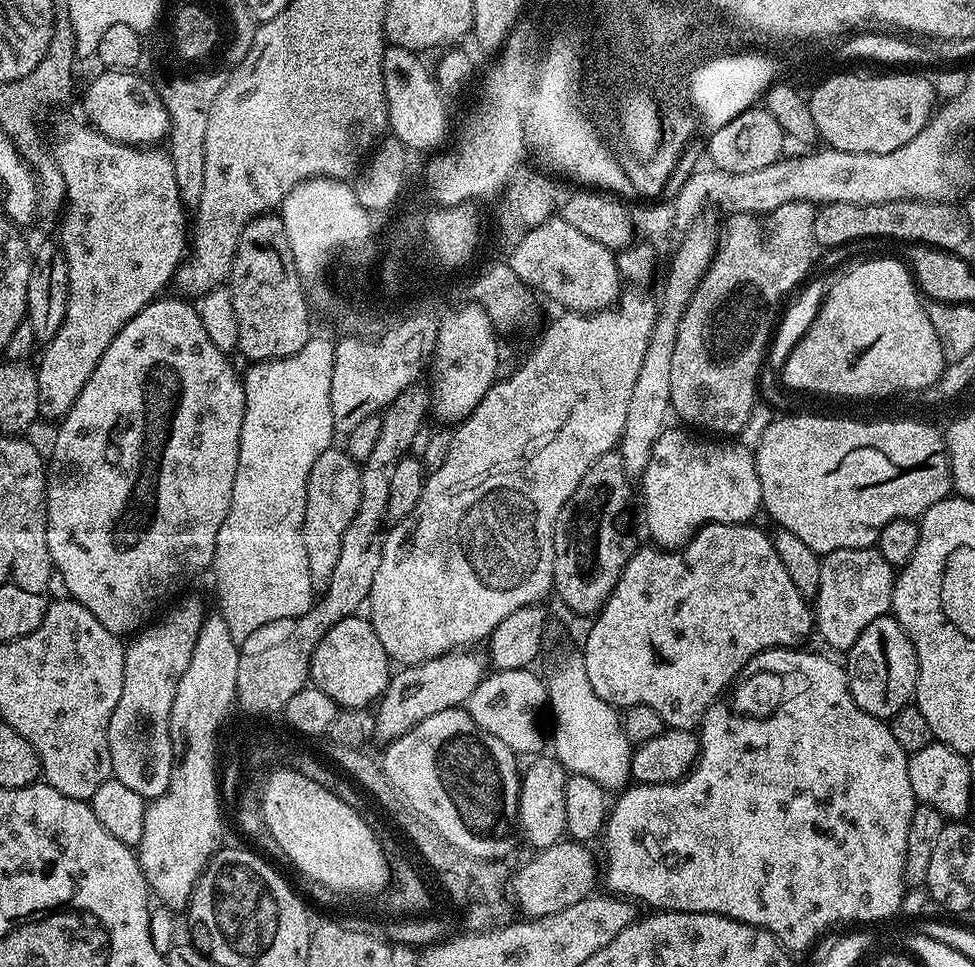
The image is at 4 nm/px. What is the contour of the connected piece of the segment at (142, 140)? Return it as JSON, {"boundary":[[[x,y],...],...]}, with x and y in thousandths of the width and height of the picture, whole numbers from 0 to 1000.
{"boundary":[[[107,72],[90,87],[86,95],[89,127],[109,143],[126,149],[160,151],[172,140],[172,119],[159,86],[139,72]]]}

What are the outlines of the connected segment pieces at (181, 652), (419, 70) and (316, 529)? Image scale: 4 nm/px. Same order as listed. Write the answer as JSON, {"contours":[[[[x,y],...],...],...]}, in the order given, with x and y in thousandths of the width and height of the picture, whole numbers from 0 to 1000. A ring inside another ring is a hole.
{"contours":[[[[195,618],[183,624],[178,629],[173,628],[166,636],[163,636],[155,645],[146,649],[134,664],[130,665],[127,674],[126,689],[126,718],[122,723],[122,727],[118,730],[117,738],[113,743],[113,751],[110,753],[110,767],[113,771],[114,794],[116,806],[128,810],[133,817],[141,818],[142,822],[155,829],[164,824],[173,815],[174,805],[176,804],[179,794],[179,782],[177,780],[176,764],[173,761],[174,734],[177,733],[178,717],[182,714],[183,704],[187,701],[187,697],[191,695],[191,690],[195,687],[195,679],[199,674],[199,665],[202,664],[203,656],[206,654],[206,648],[209,645],[211,630],[201,620]]],[[[398,48],[392,60],[392,85],[396,93],[398,132],[424,158],[439,157],[459,141],[459,112],[444,75],[431,63],[432,55],[421,50]]],[[[342,461],[326,472],[326,478],[318,486],[314,503],[314,532],[312,533],[312,564],[318,581],[320,611],[331,614],[336,611],[338,598],[343,598],[343,585],[347,585],[347,573],[351,573],[351,552],[355,544],[367,532],[367,519],[371,515],[369,480],[352,462]]]]}

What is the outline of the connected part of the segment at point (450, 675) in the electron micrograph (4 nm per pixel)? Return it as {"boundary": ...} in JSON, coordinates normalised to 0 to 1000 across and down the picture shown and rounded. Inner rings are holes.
{"boundary":[[[469,672],[467,674],[458,674],[456,678],[449,680],[441,680],[432,687],[419,687],[409,692],[410,696],[403,698],[398,704],[398,711],[394,715],[394,719],[388,725],[388,733],[385,735],[386,758],[385,764],[393,767],[401,767],[407,765],[412,759],[416,759],[425,751],[429,751],[429,747],[437,747],[437,743],[441,743],[441,738],[453,738],[453,734],[462,734],[479,729],[482,718],[486,718],[486,714],[498,698],[498,678],[492,672]]]}

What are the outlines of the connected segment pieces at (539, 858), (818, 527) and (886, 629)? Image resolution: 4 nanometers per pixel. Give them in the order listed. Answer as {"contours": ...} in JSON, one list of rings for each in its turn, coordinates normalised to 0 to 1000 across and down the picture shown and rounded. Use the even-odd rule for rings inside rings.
{"contours":[[[[586,867],[574,869],[568,875],[553,878],[530,902],[523,906],[523,927],[542,949],[572,945],[589,933],[597,933],[608,926],[610,914],[613,914],[613,889],[607,886],[606,876]]],[[[804,428],[794,432],[790,441],[786,441],[786,449],[782,449],[782,457],[773,465],[777,495],[781,499],[781,519],[783,528],[789,529],[799,545],[810,548],[810,552],[818,552],[831,569],[838,573],[848,573],[865,567],[893,567],[902,559],[903,550],[918,538],[939,538],[948,533],[960,519],[972,516],[977,508],[976,478],[972,474],[972,461],[968,458],[968,447],[948,434],[894,434],[885,438],[882,434],[856,434],[853,430],[816,430]]],[[[914,635],[892,643],[892,647],[880,656],[880,664],[876,664],[868,676],[868,694],[876,726],[896,743],[914,746],[921,734],[936,727],[942,705],[939,673],[927,649]]]]}

